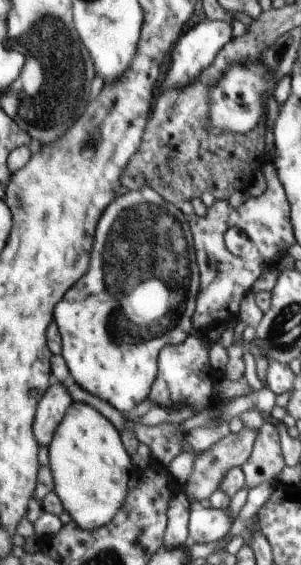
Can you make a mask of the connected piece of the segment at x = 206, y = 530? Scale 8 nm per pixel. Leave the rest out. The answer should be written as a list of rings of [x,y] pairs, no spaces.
[[[193,507],[188,517],[188,539],[186,545],[211,543],[224,537],[231,529],[231,517],[226,509]]]

